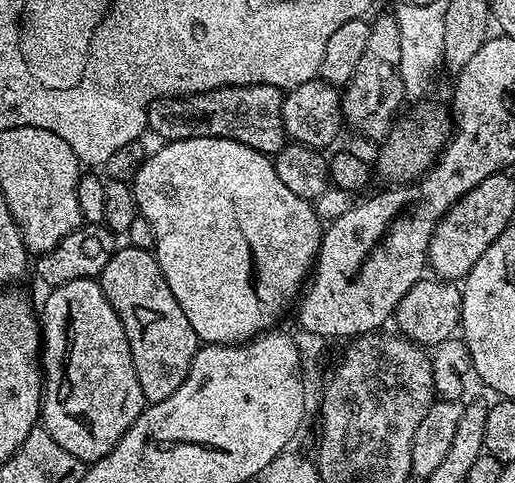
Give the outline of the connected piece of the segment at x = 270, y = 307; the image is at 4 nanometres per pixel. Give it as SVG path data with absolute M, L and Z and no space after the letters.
M193 137L192 139L172 139L164 142L155 152L148 154L139 164L133 176L133 190L135 200L139 206L142 218L153 225L155 246L153 254L159 262L161 273L165 281L169 281L169 289L173 289L173 297L177 297L177 305L181 305L181 313L189 317L189 325L193 325L193 333L204 343L246 343L256 335L270 331L283 315L287 302L302 292L309 276L312 274L315 259L319 255L319 248L324 246L323 239L324 220L315 211L315 204L305 197L297 197L297 193L281 182L277 177L274 162L257 149L249 149L249 145L241 145L241 141L222 139L221 137Z

